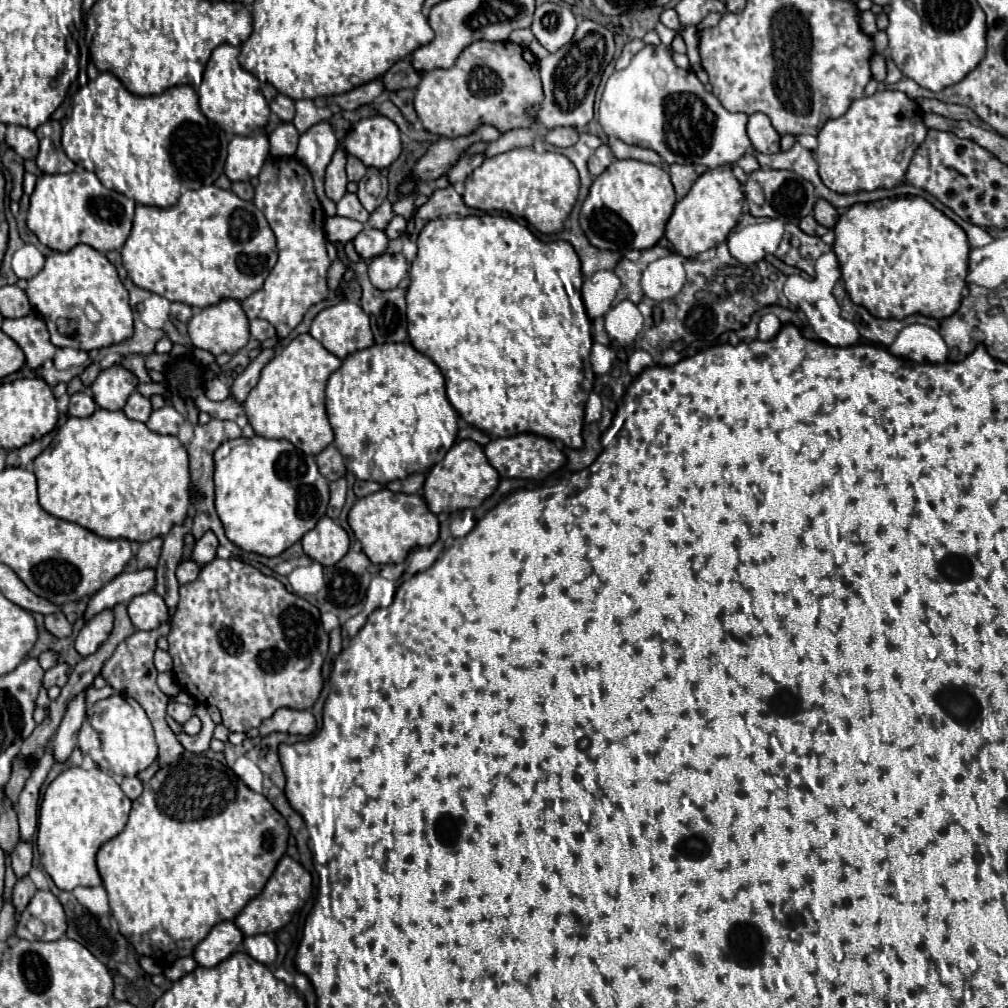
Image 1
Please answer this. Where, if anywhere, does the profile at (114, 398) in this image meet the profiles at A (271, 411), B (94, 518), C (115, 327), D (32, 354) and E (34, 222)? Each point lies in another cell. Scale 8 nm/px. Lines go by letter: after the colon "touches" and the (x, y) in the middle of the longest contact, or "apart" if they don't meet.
A: apart
B: touches (109, 410)
C: apart
D: apart
E: apart

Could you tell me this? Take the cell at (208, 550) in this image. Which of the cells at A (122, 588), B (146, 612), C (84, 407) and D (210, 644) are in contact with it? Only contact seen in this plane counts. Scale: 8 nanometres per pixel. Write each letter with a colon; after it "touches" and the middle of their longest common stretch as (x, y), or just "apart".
A: apart
B: apart
C: apart
D: touches (209, 562)

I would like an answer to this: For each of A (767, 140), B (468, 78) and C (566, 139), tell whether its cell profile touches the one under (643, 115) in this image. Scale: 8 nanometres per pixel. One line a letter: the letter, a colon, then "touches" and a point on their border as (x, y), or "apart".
A: touches (746, 131)
B: apart
C: apart

